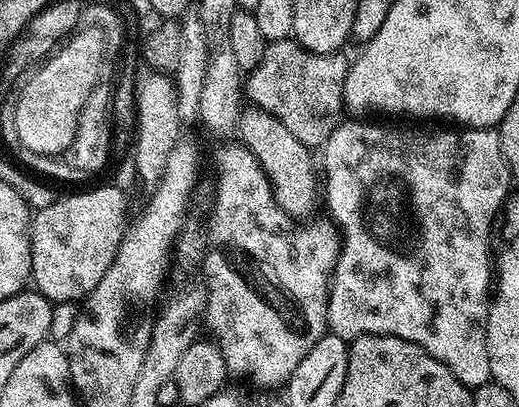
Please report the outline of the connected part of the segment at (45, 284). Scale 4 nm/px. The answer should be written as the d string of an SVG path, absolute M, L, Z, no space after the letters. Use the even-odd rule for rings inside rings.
M89 188L86 192L73 192L70 196L58 195L51 206L36 209L29 225L29 245L31 246L31 284L42 292L54 305L84 301L86 296L99 286L99 278L107 274L111 262L125 237L129 204L117 188Z

